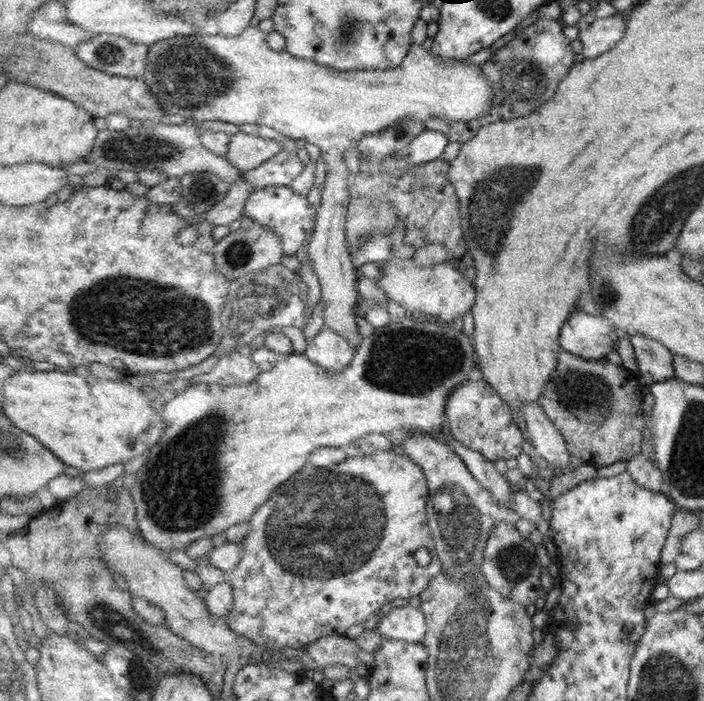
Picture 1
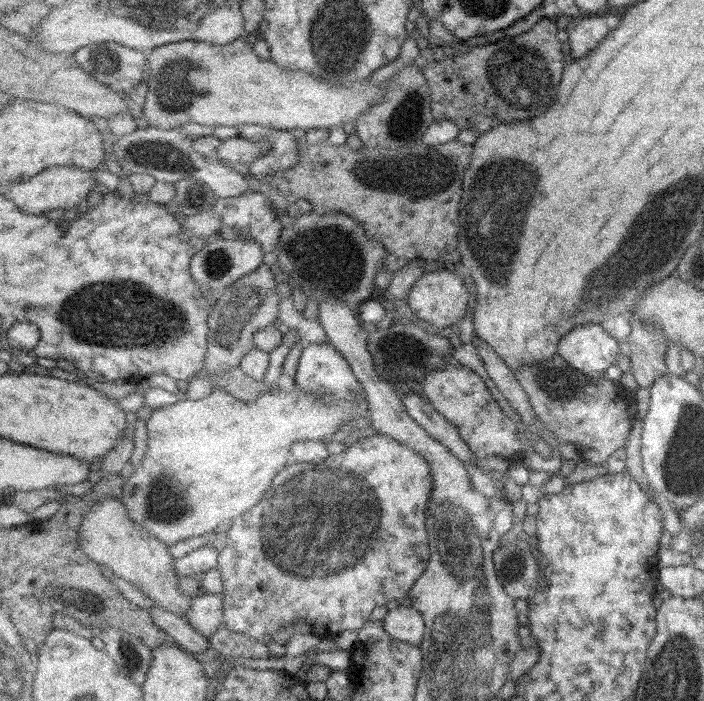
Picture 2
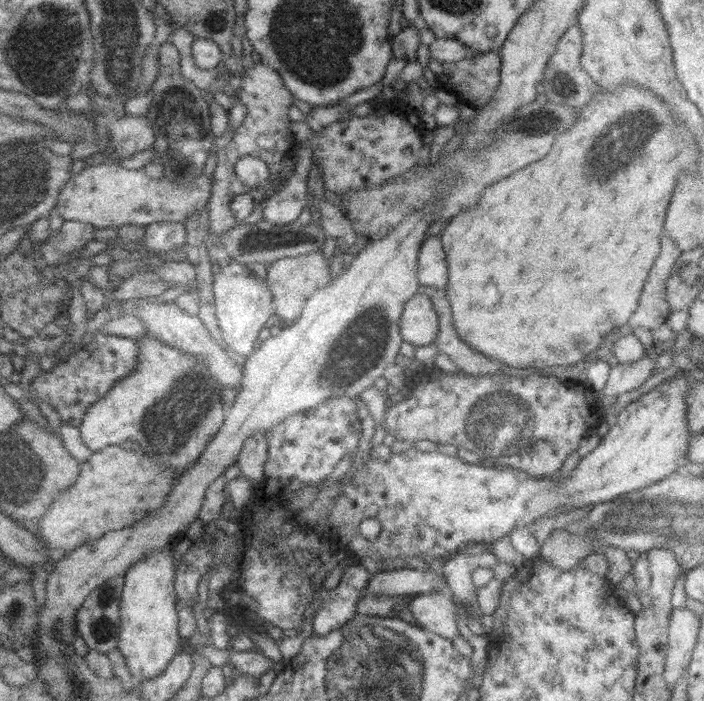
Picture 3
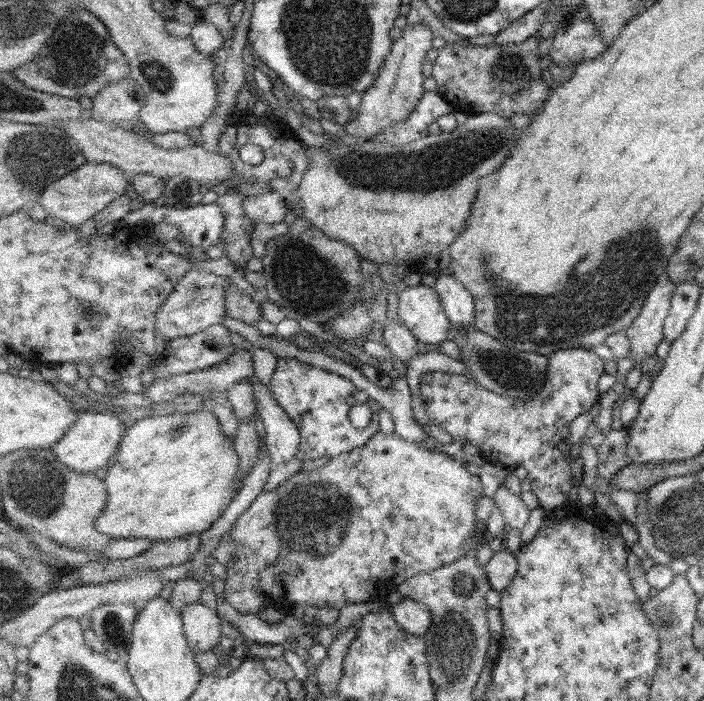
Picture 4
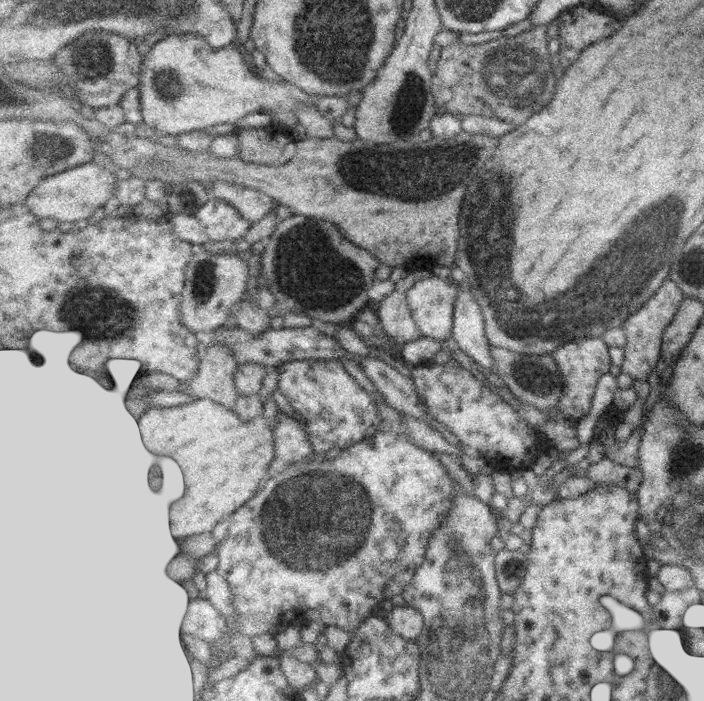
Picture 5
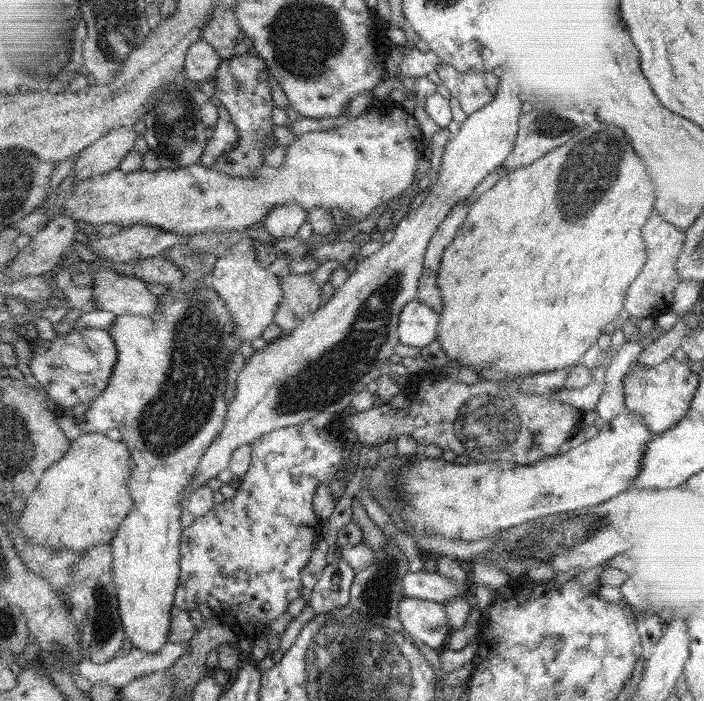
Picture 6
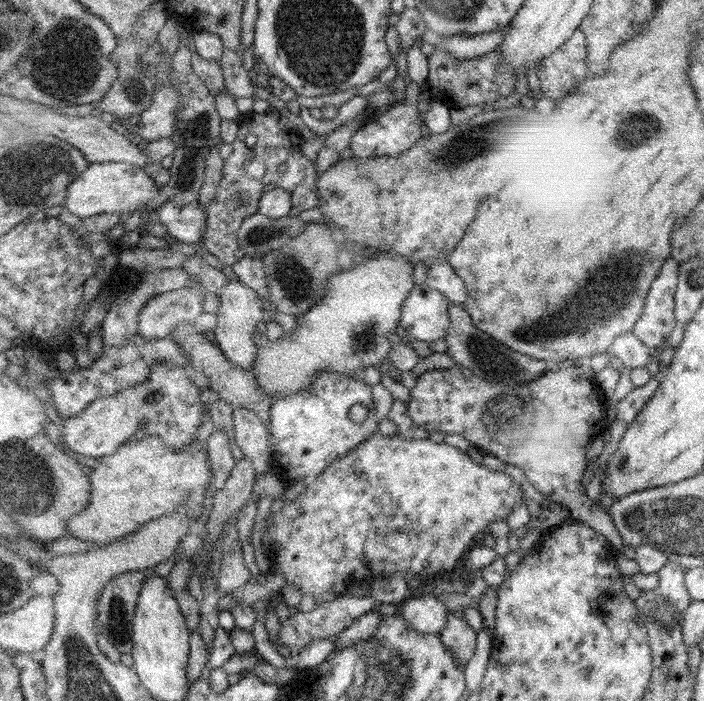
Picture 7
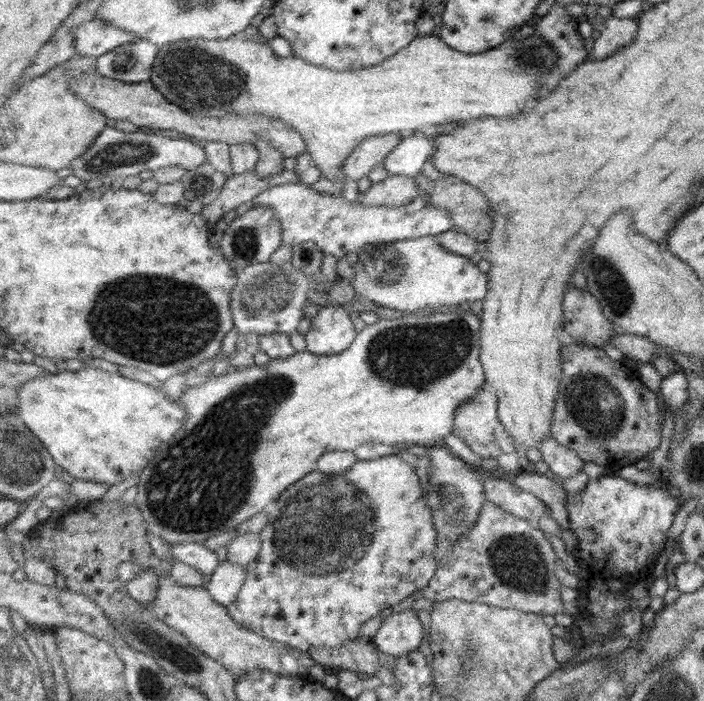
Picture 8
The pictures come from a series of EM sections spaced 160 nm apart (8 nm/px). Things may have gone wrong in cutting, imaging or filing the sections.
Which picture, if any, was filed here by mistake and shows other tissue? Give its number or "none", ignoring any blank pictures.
none

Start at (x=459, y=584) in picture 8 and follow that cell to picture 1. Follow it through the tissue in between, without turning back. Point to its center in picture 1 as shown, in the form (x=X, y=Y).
(x=511, y=566)

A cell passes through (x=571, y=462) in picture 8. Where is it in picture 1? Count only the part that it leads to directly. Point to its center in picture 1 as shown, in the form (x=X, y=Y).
(x=547, y=442)

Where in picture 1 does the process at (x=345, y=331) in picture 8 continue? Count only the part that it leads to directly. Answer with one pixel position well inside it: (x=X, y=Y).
(x=327, y=350)

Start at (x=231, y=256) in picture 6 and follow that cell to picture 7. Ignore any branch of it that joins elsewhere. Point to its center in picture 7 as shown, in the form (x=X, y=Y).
(x=240, y=310)

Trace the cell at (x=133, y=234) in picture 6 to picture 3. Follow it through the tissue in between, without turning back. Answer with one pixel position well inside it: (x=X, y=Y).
(x=163, y=237)

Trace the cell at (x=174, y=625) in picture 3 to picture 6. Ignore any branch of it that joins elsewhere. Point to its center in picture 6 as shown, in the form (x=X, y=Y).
(x=168, y=402)

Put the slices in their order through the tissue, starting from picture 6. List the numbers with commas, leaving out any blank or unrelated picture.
6, 3, 7, 4, 5, 2, 1, 8

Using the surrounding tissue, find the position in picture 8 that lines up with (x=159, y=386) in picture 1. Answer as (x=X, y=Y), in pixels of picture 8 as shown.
(x=158, y=389)

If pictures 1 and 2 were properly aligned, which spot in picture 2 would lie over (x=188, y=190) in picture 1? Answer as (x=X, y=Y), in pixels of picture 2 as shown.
(x=185, y=191)

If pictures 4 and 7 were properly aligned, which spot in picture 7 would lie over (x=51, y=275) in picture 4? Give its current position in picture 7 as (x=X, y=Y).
(x=61, y=269)

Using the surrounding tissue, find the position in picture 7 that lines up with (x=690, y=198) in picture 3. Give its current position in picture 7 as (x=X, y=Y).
(x=694, y=196)

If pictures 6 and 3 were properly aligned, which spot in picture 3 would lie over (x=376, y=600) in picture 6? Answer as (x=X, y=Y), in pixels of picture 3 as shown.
(x=393, y=597)

